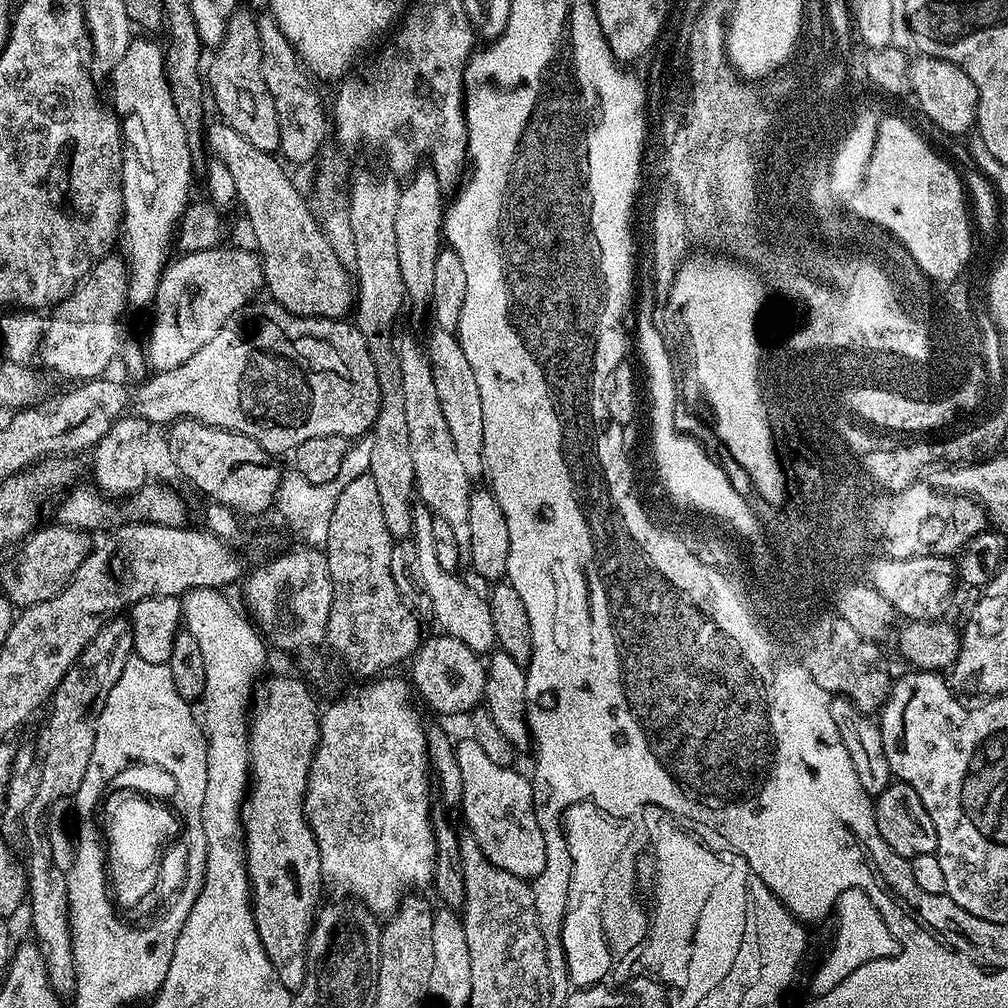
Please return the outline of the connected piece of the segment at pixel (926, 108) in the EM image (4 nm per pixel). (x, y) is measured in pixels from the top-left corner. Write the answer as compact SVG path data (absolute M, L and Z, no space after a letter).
M923 54L911 61L909 83L911 95L916 95L916 104L921 113L927 114L932 128L941 128L954 138L963 137L973 131L978 110L978 86L970 82L970 78L958 66L946 62L942 58L934 58Z

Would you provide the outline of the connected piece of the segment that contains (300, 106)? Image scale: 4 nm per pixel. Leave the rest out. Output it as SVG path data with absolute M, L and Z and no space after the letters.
M264 14L264 17L261 15L256 25L258 38L262 42L262 79L266 82L266 90L270 90L270 98L274 98L274 110L278 116L279 151L284 152L283 159L289 165L308 164L319 154L324 139L327 136L329 139L329 113L324 113L324 104L316 93L317 81L300 63L300 57L292 49L292 43L282 34L275 18L270 14Z

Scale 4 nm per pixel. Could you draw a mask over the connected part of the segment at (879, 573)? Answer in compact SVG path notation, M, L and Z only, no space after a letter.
M877 556L869 568L868 576L875 589L893 609L905 619L927 620L941 619L948 606L948 600L958 582L958 566L946 556L915 556L910 559L891 559L889 556Z

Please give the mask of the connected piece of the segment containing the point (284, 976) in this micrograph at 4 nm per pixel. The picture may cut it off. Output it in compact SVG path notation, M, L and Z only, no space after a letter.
M272 676L269 680L261 679L254 689L255 704L250 716L248 738L250 787L242 809L246 833L244 854L248 865L248 883L252 890L252 917L256 923L258 938L262 942L262 950L266 950L270 966L274 966L278 982L282 982L282 986L286 986L293 994L300 989L308 973L308 935L321 903L320 884L322 885L318 842L304 813L308 775L320 741L320 716L318 708L316 712L311 694L308 693L309 685L301 680L291 680L288 676Z

